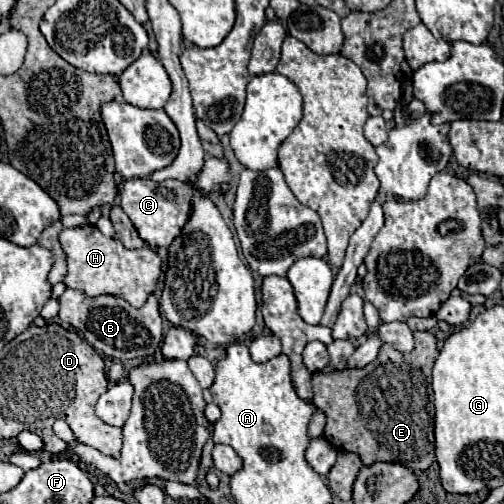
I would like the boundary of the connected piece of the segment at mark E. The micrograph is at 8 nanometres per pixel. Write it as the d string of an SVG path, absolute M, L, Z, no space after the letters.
M415 332L415 348L405 354L383 344L379 356L357 370L341 374L315 372L313 404L327 414L325 438L337 450L355 452L365 466L375 462L395 462L417 472L435 462L435 406L431 388L431 368L437 358L437 340L431 332Z

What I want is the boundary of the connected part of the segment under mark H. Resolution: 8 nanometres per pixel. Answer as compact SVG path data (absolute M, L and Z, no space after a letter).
M91 224L75 230L63 230L59 240L67 254L69 272L63 282L69 288L85 290L85 294L89 296L117 294L129 304L141 308L145 304L145 298L157 286L157 278L161 276L161 258L149 246L141 250L125 250L125 246L117 242L117 238L105 238Z

